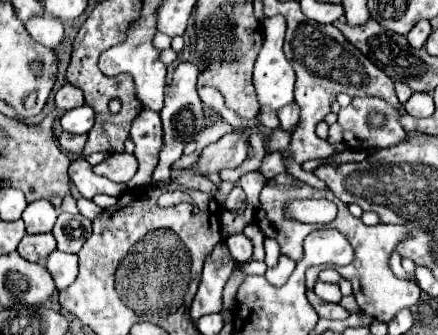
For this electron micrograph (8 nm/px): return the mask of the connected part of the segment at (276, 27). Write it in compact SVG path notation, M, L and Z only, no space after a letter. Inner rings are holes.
M272 16L262 20L264 26L264 46L256 58L254 64L254 88L258 92L258 102L260 102L260 114L258 118L262 120L262 126L266 130L274 130L280 126L276 110L290 104L294 100L294 70L290 62L284 56L282 44L284 44L284 32L286 32L286 20L284 16Z

